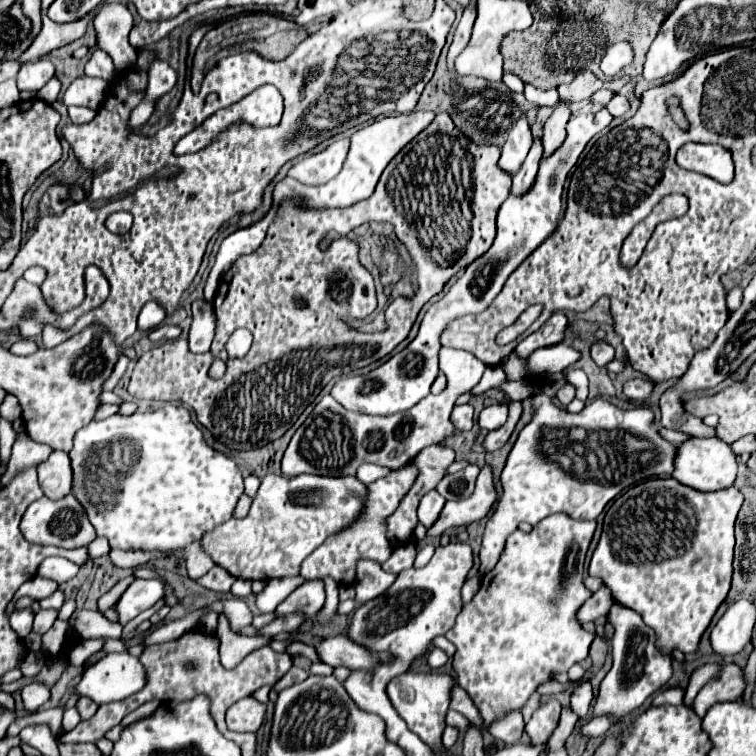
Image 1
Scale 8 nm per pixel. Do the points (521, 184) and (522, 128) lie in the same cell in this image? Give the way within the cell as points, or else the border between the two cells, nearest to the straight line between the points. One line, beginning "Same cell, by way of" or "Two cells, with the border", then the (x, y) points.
Two cells, with the border (512, 176), (518, 173), (519, 168), (522, 167), (522, 163), (524, 163), (526, 157), (529, 155), (530, 149), (532, 148), (533, 140)

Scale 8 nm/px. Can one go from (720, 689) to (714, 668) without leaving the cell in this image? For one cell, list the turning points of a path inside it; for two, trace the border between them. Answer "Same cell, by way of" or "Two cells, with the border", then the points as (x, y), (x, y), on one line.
Two cells, with the border (691, 707), (693, 700), (702, 690), (702, 687), (705, 687), (710, 681), (719, 679), (723, 671), (723, 664)

